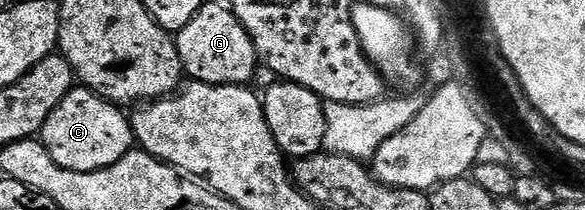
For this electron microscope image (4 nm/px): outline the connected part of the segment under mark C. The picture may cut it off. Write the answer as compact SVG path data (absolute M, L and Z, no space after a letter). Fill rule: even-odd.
M77 86L51 110L51 118L41 127L39 139L51 158L67 170L103 170L122 160L135 144L130 117L121 112L124 111L118 105L98 96L96 91Z

